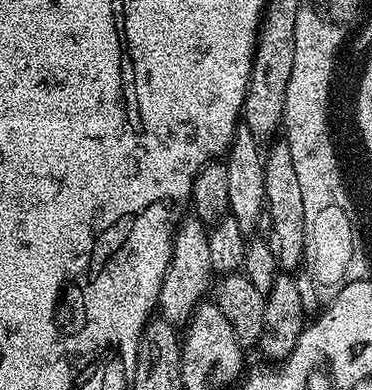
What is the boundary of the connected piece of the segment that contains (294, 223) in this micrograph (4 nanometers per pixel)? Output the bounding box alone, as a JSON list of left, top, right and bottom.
[263,140,305,271]

